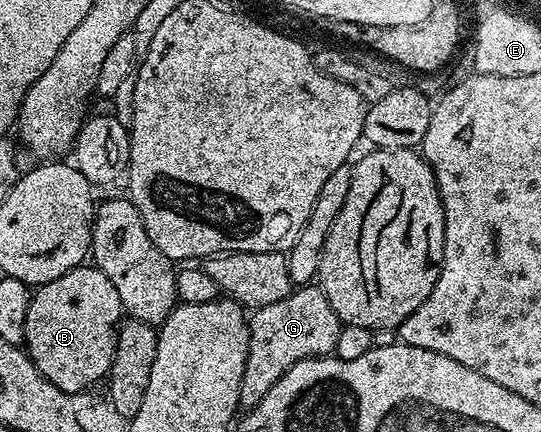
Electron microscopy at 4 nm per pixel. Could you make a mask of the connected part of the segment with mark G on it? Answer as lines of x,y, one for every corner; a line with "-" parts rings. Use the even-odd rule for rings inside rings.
317,286
294,287
287,298
256,309
248,321
249,349
243,366
240,402
240,407
245,410
254,408
263,394
272,392
295,362
330,355
335,342
339,342
339,330
343,326
335,310
331,310
331,302
327,302

